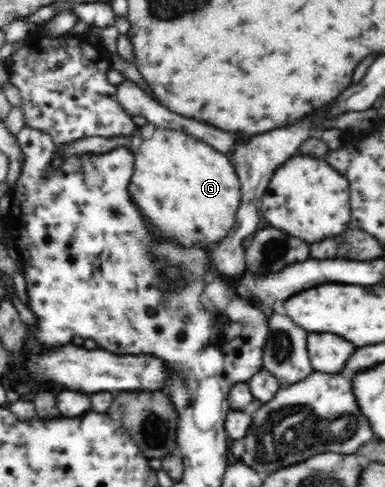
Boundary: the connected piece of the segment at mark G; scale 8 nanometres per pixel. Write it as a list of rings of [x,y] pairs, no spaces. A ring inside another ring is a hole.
[[[155,126],[153,135],[144,139],[134,152],[135,171],[128,184],[129,195],[139,212],[151,223],[153,233],[161,239],[173,239],[181,245],[213,245],[221,241],[234,227],[235,211],[241,203],[241,183],[233,163],[223,152],[189,135],[184,129],[165,129]]]

